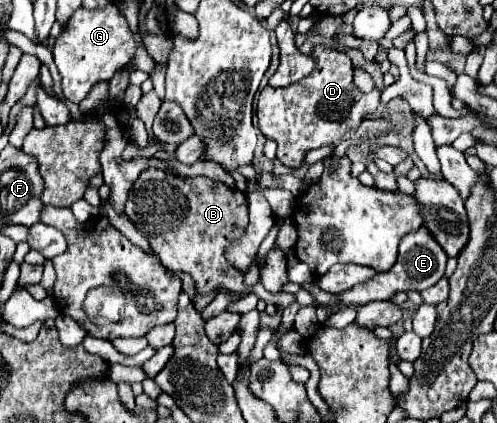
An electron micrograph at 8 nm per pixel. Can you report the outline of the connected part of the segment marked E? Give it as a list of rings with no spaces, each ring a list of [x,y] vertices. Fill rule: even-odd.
[[[422,225],[416,231],[410,231],[410,235],[402,237],[400,243],[400,253],[398,253],[398,261],[396,265],[386,271],[386,273],[376,273],[372,279],[358,283],[358,287],[352,287],[344,293],[338,295],[334,305],[322,305],[326,309],[330,309],[330,313],[338,313],[344,307],[362,307],[364,303],[370,301],[390,301],[396,293],[406,293],[406,291],[424,291],[428,287],[432,287],[436,281],[440,281],[444,277],[444,267],[446,267],[448,255],[444,255],[444,249],[440,247],[440,243],[436,243],[436,239],[432,239],[432,235],[428,235],[428,229]]]

